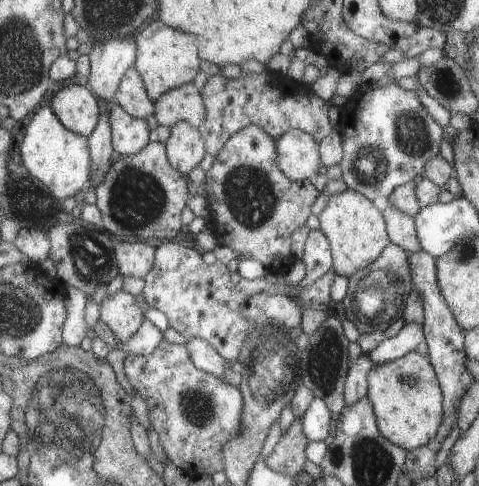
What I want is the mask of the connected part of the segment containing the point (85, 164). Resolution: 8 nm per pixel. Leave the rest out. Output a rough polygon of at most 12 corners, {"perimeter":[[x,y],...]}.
{"perimeter":[[47,104],[27,120],[19,151],[57,199],[87,187],[87,136]]}

